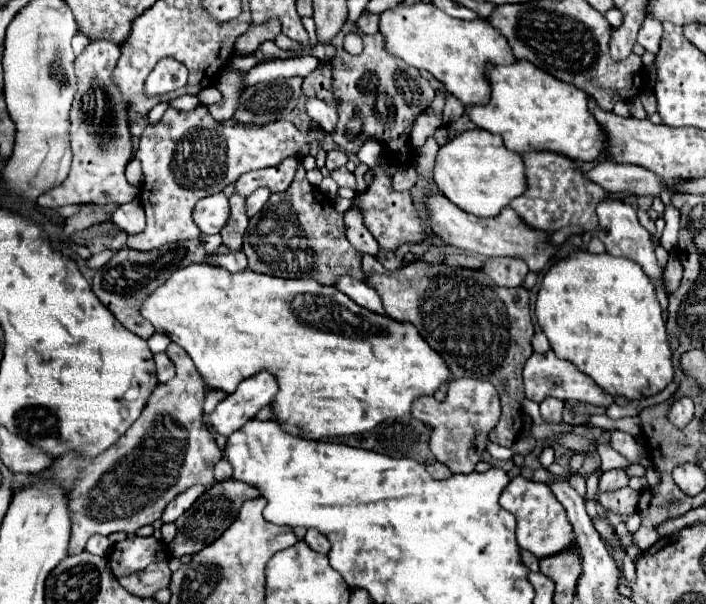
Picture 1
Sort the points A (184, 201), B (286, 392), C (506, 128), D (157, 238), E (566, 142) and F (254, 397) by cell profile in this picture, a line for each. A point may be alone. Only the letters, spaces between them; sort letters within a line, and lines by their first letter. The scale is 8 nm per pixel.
A D
B
C E
F

